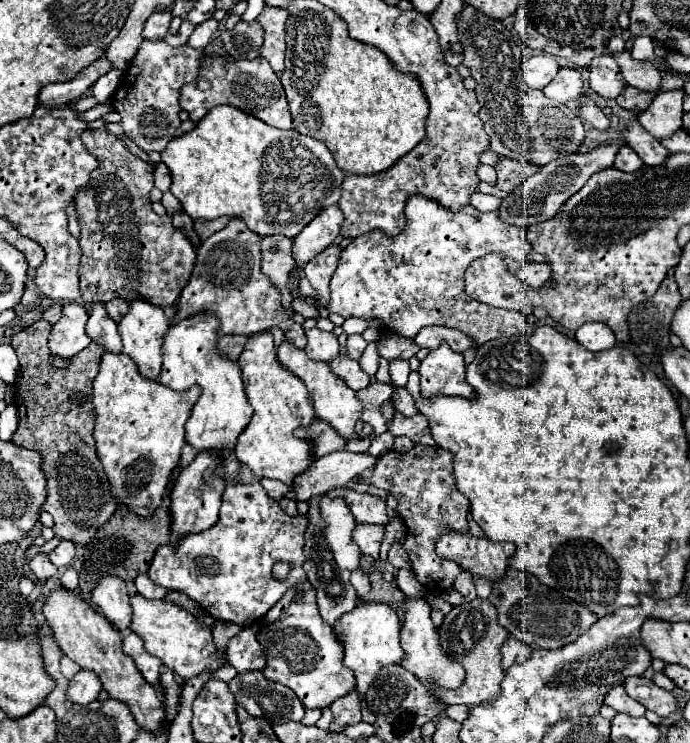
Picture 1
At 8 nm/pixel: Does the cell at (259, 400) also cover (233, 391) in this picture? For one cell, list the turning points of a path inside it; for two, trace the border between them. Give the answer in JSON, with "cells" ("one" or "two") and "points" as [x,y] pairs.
{"cells":"two","points":[[238,362],[242,371],[247,401],[253,410],[251,420],[237,439],[237,444],[234,448],[235,457],[239,460],[240,464]]}

